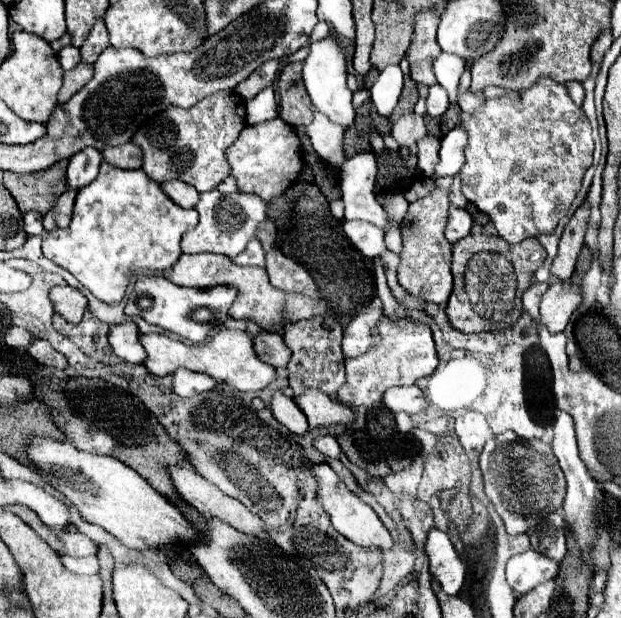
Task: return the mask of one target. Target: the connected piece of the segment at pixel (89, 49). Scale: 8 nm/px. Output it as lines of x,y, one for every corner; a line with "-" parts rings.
100,19
100,21
92,27
88,39
84,41
84,45
82,45
82,49
80,49
80,53
82,53
82,63
94,65
96,59
98,59
98,55
100,55
108,45
110,45
110,43
108,43
108,31
106,31
104,21

